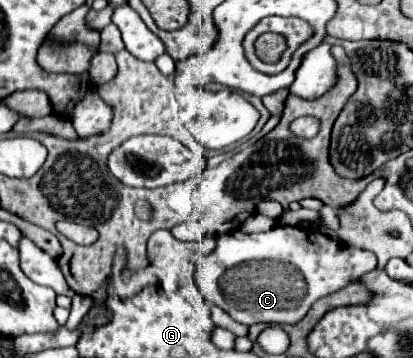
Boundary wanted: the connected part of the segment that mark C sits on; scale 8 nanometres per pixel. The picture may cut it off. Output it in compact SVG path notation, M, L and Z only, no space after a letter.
M279 225L265 233L219 235L215 251L197 263L195 277L205 301L221 307L239 323L295 325L317 299L359 281L375 267L377 257L371 251L337 243L317 229Z

